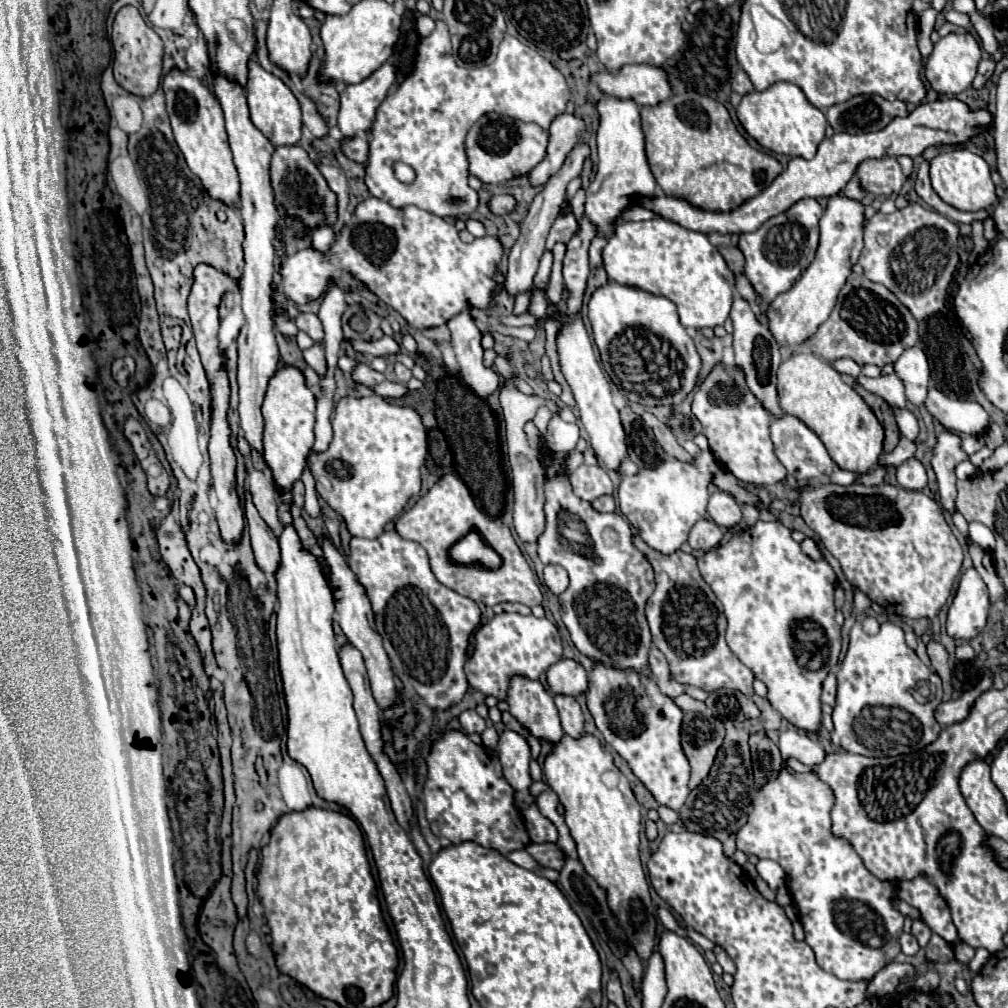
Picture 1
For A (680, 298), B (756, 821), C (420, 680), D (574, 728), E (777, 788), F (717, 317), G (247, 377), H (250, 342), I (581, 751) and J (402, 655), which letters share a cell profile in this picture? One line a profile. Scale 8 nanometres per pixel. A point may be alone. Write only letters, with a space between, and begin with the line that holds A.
A F
B E
C J
D
G H
I

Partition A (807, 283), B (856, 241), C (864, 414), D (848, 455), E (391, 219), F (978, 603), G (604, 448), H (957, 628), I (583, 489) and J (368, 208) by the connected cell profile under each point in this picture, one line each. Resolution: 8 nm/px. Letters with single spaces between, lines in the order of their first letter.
A B
C D
E J
F H
G
I

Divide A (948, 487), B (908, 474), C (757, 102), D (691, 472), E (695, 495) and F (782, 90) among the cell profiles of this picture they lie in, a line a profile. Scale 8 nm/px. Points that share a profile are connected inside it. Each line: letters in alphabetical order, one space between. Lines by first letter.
A
B
C F
D E

